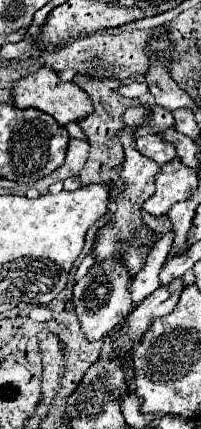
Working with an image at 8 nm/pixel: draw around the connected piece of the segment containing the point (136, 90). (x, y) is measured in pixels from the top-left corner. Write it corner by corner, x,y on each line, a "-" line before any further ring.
131,82
131,84
119,86
117,92
121,92
123,96
129,96
129,98
141,98
141,96
149,94
149,86
141,84
141,82

